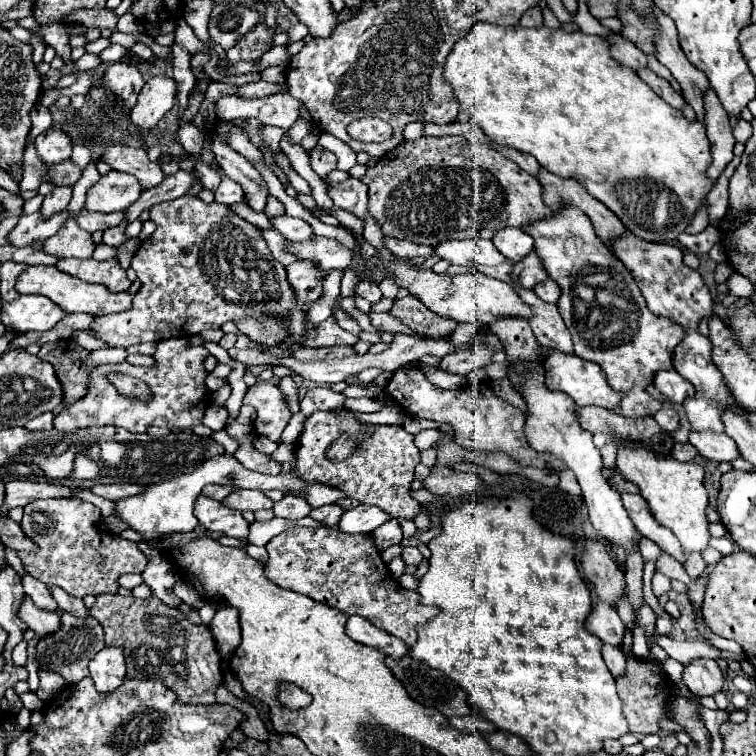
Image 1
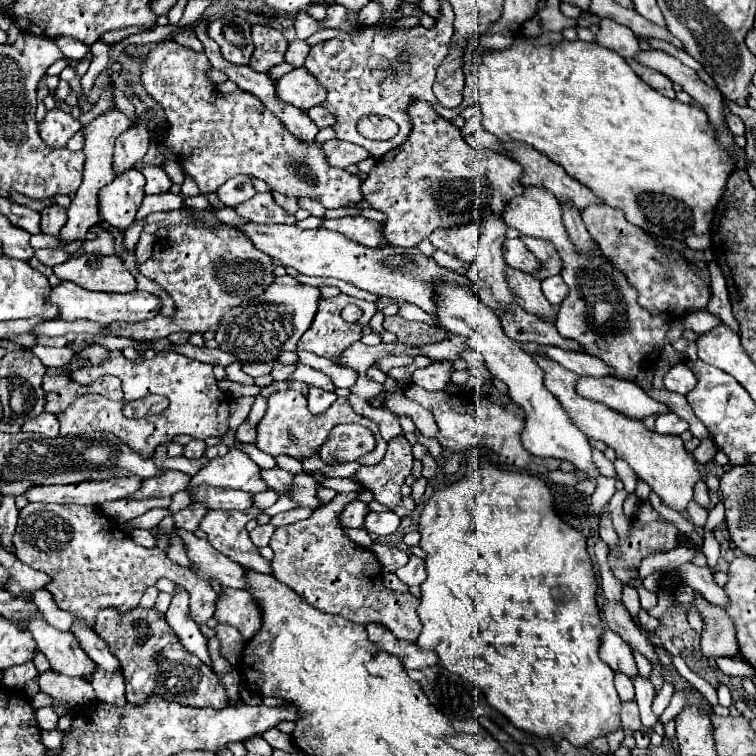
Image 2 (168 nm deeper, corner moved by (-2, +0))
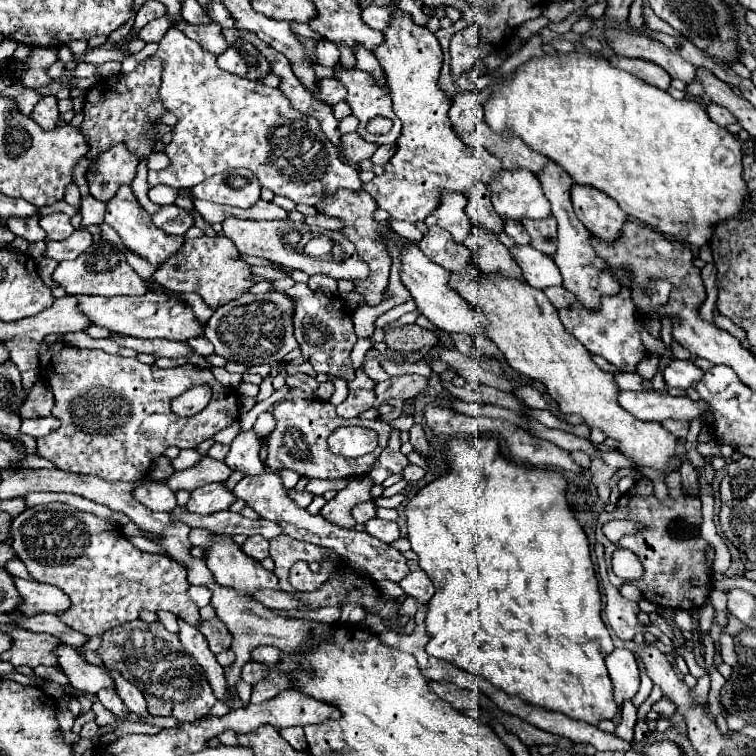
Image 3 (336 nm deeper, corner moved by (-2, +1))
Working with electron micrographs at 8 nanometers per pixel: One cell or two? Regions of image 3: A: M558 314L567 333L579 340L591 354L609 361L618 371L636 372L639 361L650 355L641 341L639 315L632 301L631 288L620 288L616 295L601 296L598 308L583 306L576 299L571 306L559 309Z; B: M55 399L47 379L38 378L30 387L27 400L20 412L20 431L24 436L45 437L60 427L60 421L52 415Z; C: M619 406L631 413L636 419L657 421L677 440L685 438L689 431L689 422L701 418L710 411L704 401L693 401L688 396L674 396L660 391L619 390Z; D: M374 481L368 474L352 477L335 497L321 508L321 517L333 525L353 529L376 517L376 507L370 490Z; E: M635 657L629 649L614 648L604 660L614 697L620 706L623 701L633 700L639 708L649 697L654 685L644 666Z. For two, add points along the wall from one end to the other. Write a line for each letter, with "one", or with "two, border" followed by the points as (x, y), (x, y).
A: one
B: two, border (51, 414), (36, 416), (22, 419)
C: two, border (660, 422), (667, 418), (679, 418), (688, 422)
D: two, border (371, 500), (358, 502), (352, 508), (351, 515), (356, 523)
E: two, border (639, 664), (639, 685), (632, 699)

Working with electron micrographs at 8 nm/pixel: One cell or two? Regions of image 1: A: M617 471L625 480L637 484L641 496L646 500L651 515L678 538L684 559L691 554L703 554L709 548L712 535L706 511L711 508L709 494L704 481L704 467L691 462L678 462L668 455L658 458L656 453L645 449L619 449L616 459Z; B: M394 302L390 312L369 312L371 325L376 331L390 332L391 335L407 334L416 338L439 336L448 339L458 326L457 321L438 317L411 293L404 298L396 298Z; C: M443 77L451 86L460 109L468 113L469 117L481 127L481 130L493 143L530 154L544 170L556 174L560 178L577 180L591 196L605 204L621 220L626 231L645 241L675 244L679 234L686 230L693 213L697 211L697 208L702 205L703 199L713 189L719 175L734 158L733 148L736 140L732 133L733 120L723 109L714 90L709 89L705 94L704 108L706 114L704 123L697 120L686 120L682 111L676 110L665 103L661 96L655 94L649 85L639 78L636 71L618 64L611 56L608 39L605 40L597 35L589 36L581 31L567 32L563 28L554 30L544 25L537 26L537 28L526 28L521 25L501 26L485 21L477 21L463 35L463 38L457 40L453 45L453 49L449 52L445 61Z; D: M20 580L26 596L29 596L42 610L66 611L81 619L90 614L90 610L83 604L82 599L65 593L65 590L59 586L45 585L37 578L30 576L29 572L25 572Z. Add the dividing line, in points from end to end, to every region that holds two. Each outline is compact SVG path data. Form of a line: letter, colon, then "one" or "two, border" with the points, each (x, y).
A: one
B: two, border (389, 312), (398, 317), (411, 330), (418, 332), (422, 336)
C: two, border (704, 123), (711, 156), (710, 164), (705, 171), (706, 175), (715, 181)
D: two, border (46, 585), (50, 596), (57, 604), (58, 610)

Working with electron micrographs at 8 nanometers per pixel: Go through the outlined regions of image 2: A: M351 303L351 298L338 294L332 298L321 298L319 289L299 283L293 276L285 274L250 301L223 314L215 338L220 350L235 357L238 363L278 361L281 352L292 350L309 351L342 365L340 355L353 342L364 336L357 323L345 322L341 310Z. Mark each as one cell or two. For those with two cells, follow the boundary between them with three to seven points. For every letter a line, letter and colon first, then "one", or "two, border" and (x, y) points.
A: two, border (320, 297), (310, 325), (297, 342), (297, 348)

